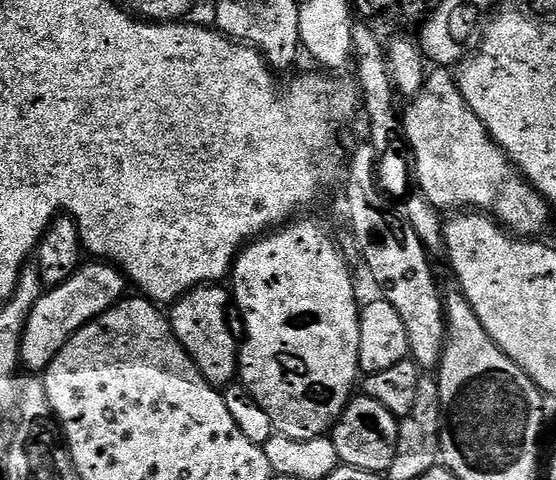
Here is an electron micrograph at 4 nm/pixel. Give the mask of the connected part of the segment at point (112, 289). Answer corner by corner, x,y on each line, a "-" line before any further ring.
107,262
88,263
85,263
80,271
75,272
66,282
62,282
56,288
48,288
28,315
28,322
20,347
20,363
25,369
29,368
32,371
29,373
43,373
44,369
50,366
50,362
54,362
58,350
62,350
62,346
66,346
66,342
73,334
82,330
82,326
89,324
94,317
102,315
106,310
110,310
115,304
125,299
124,284
126,288
126,277
115,264

